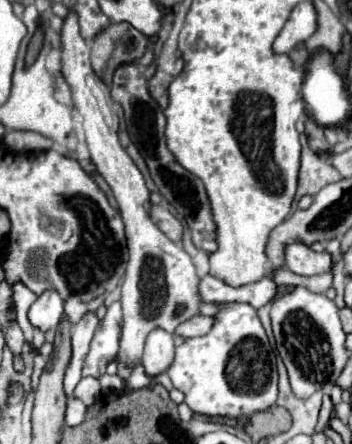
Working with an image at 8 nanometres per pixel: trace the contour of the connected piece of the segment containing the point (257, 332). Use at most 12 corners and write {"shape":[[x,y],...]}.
{"shape":[[252,305],[220,307],[176,347],[184,403],[250,417],[278,397],[276,357]]}

